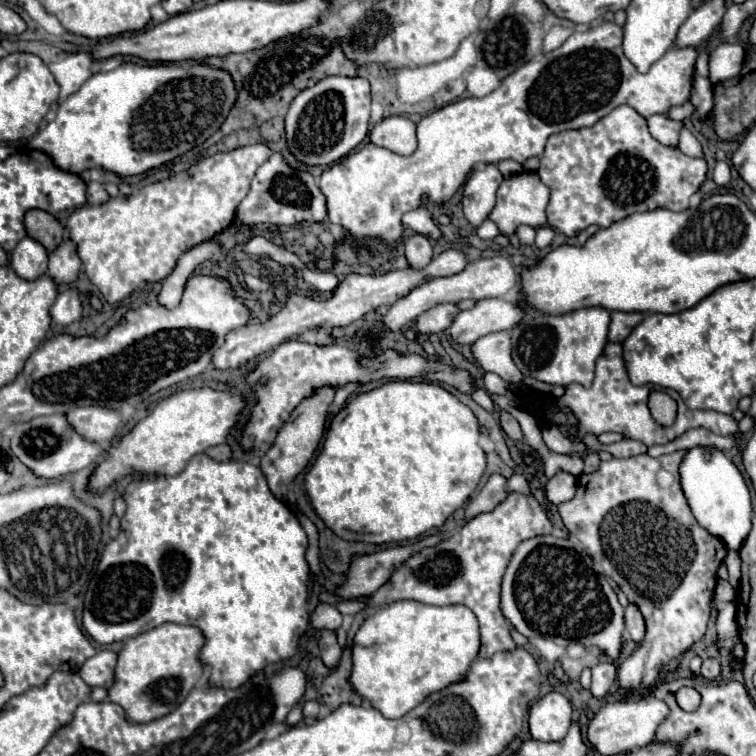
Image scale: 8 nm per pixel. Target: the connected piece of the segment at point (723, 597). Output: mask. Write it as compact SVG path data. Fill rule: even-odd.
M718 580L716 592L714 592L714 600L716 600L718 604L732 602L732 600L734 600L734 588L732 588L726 580Z

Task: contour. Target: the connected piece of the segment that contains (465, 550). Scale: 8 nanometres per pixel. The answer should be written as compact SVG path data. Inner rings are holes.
M508 492L508 496L490 512L482 512L468 520L456 534L450 534L442 542L430 548L422 548L412 554L402 566L394 568L388 582L382 584L368 602L346 600L336 608L344 616L356 616L366 608L378 608L396 600L416 600L422 604L468 606L480 622L480 652L478 658L492 658L496 652L514 650L516 644L510 636L508 622L500 612L500 582L508 568L508 562L520 542L552 532L552 522L534 496L522 496Z

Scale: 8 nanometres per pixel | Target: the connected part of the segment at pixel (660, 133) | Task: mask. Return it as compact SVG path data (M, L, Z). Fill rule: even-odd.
M662 114L650 116L648 118L648 128L650 134L664 146L676 148L678 146L678 138L680 138L680 130L682 130L682 122L674 122Z

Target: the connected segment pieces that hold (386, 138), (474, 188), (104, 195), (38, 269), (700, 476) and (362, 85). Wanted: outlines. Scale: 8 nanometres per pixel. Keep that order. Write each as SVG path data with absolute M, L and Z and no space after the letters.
M406 116L384 118L372 128L370 142L396 154L410 156L416 150L416 124Z
M494 164L478 166L470 174L470 178L464 186L462 206L464 206L466 220L474 228L478 228L488 218L488 212L496 204L496 190L503 180L500 170Z
M88 182L88 190L86 190L86 198L88 204L96 206L96 204L106 204L110 200L108 192L104 190L104 186L100 182Z
M32 238L20 240L20 244L10 254L10 264L14 272L24 280L36 280L48 270L48 252L42 244L36 244Z
M696 446L688 450L686 458L682 460L680 478L682 478L682 490L688 498L694 518L710 534L724 540L726 548L738 550L752 528L752 502L748 486L740 470L732 464L732 460L716 448Z
M328 76L320 84L302 90L290 104L286 114L286 142L292 156L306 166L330 166L342 160L352 152L368 134L370 118L370 86L366 78L346 78L346 76Z

